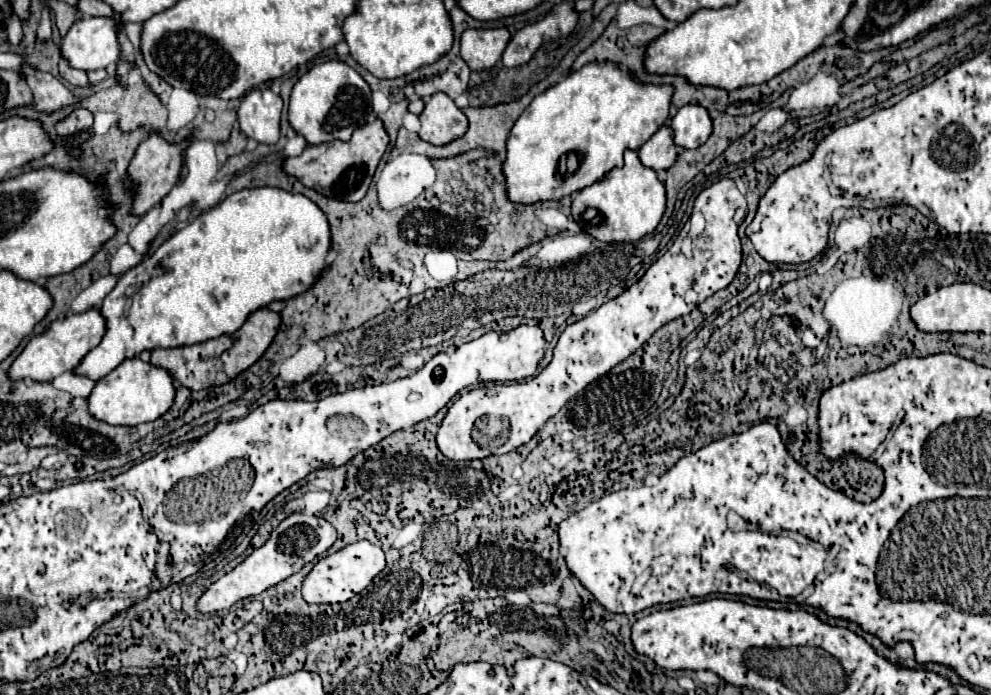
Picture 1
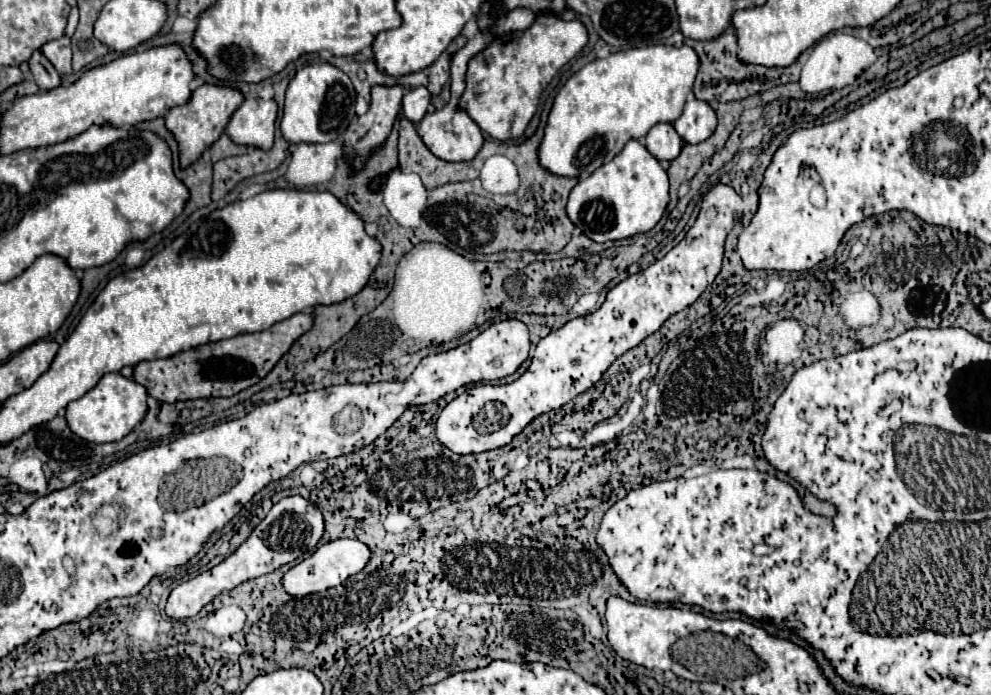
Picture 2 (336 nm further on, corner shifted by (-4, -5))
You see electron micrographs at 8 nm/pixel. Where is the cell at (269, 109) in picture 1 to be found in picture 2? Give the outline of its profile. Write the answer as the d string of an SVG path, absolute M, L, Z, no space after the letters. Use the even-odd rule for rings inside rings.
M259 97L245 99L233 113L227 133L237 145L253 145L269 151L273 147L277 121L277 103Z

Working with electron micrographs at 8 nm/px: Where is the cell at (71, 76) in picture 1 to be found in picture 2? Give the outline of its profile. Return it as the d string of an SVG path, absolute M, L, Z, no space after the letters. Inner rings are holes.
M67 35L45 43L41 47L41 53L55 65L55 69L59 73L63 73L63 75L73 73L73 69L71 69L71 39Z

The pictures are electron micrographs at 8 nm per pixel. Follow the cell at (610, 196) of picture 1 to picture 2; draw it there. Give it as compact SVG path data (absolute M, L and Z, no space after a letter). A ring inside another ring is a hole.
M629 141L613 161L579 181L567 203L569 219L593 241L617 241L651 231L669 203L669 179L659 161L639 141Z

